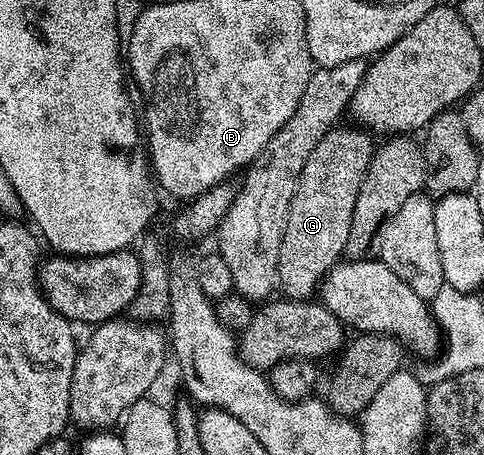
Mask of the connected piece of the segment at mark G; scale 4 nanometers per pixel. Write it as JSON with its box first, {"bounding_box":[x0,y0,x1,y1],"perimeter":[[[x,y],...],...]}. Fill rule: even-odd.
{"bounding_box":[276,126,374,300],"perimeter":[[[360,126],[340,127],[332,127],[324,135],[322,142],[318,142],[318,146],[310,150],[310,158],[306,158],[306,166],[302,166],[302,174],[298,178],[298,186],[290,202],[290,210],[286,214],[284,233],[278,250],[276,274],[282,292],[284,288],[283,295],[290,300],[307,300],[317,295],[320,281],[334,265],[340,263],[345,255],[344,247],[350,238],[350,221],[354,218],[354,202],[358,202],[358,190],[366,178],[372,161],[374,136],[371,131]]]}

